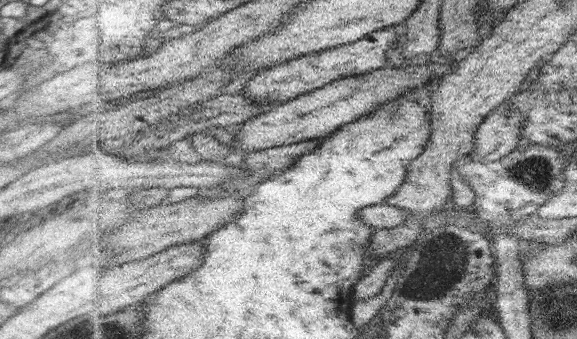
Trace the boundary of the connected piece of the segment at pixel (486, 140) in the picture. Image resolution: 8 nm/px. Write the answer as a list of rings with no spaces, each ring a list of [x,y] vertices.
[[[513,100],[499,106],[481,125],[476,152],[469,159],[473,162],[495,162],[513,154],[521,144],[528,124],[526,119],[527,115],[516,109]]]

